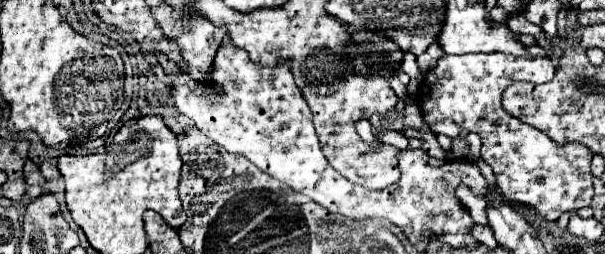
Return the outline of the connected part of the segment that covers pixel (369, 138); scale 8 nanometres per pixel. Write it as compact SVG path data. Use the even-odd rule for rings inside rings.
M358 121L358 123L356 123L356 129L358 129L358 135L360 135L366 143L370 143L372 147L376 147L376 145L378 145L376 137L372 135L371 126L368 121Z

